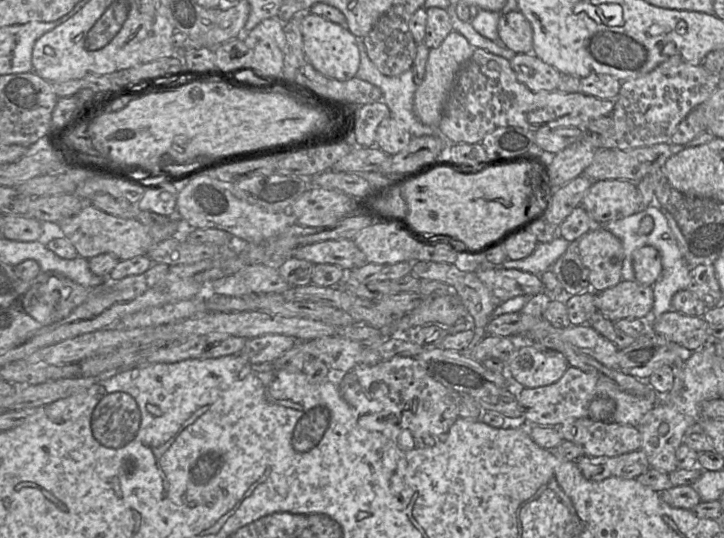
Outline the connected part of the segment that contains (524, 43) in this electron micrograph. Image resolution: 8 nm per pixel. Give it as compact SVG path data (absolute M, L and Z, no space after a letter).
M519 10L501 15L498 22L500 43L516 54L532 53L533 29Z

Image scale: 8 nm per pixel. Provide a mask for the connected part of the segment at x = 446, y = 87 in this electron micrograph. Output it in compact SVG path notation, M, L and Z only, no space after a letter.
M454 30L437 48L430 49L425 76L416 88L413 102L414 112L423 124L438 126L455 77L460 68L471 58L474 49L462 34Z

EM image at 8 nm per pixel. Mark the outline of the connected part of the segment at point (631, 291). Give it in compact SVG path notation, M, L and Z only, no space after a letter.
M622 280L616 286L596 293L595 296L597 311L611 322L640 319L649 323L653 303L653 287L642 285L636 280Z

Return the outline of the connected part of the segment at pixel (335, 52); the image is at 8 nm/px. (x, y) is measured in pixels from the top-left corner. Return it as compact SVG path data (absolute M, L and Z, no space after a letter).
M310 13L301 22L301 33L306 59L318 72L339 81L356 76L360 64L357 37L347 27Z

